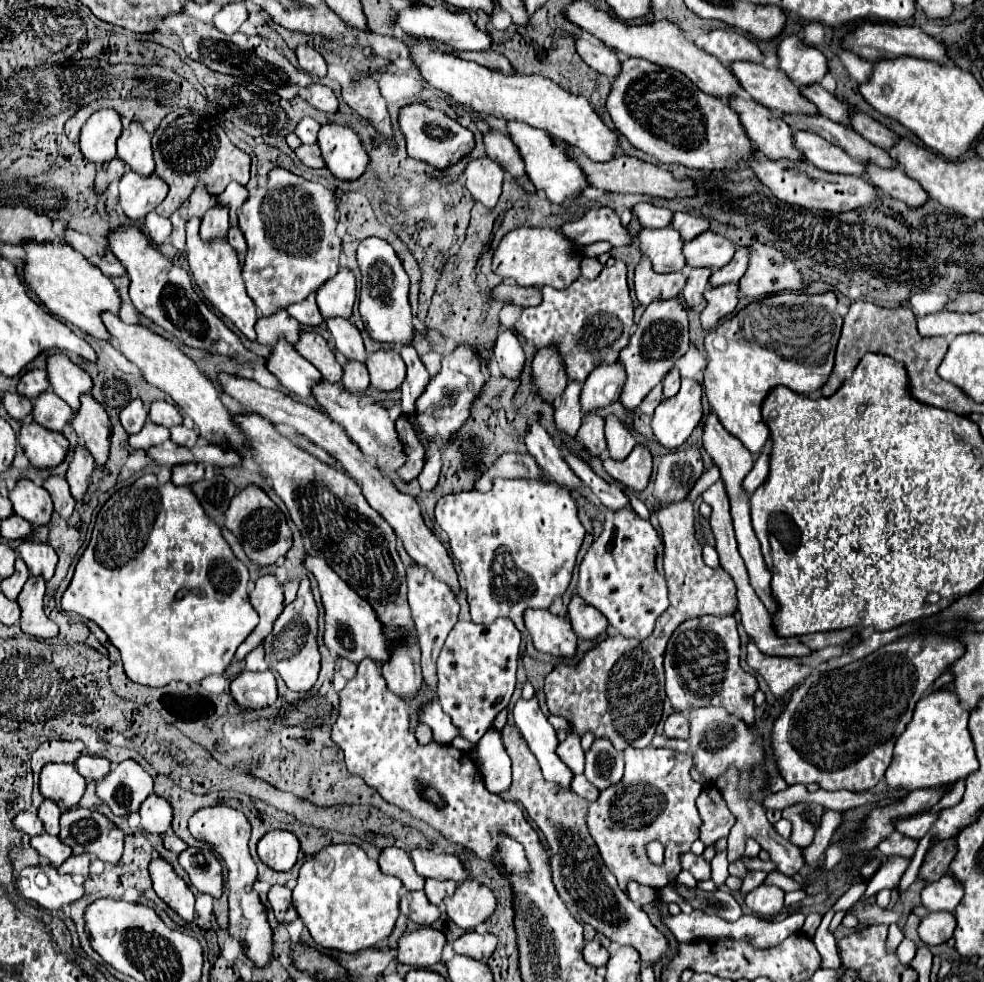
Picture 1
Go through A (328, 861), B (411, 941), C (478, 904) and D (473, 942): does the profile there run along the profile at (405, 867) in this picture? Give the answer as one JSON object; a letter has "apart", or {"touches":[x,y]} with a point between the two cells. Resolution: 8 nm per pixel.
{"A":{"touches":[390,875]},"B":"apart","C":"apart","D":"apart"}

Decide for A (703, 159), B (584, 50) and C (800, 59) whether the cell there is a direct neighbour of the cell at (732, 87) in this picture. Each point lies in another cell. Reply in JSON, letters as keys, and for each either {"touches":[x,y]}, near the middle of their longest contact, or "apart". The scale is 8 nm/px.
{"A":{"touches":[682,74]},"B":{"touches":[611,48]},"C":"apart"}

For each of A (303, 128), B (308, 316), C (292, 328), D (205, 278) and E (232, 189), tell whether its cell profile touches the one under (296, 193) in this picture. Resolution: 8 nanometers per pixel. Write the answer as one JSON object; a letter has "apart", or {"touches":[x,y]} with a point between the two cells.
{"A":"apart","B":{"touches":[300,301]},"C":{"touches":[273,314]},"D":{"touches":[246,292]},"E":{"touches":[240,210]}}

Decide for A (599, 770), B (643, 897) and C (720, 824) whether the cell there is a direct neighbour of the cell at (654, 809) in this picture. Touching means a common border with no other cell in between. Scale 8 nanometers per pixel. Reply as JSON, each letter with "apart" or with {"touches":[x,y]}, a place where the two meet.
{"A":{"touches":[622,775]},"B":{"touches":[637,882]},"C":{"touches":[698,813]}}

